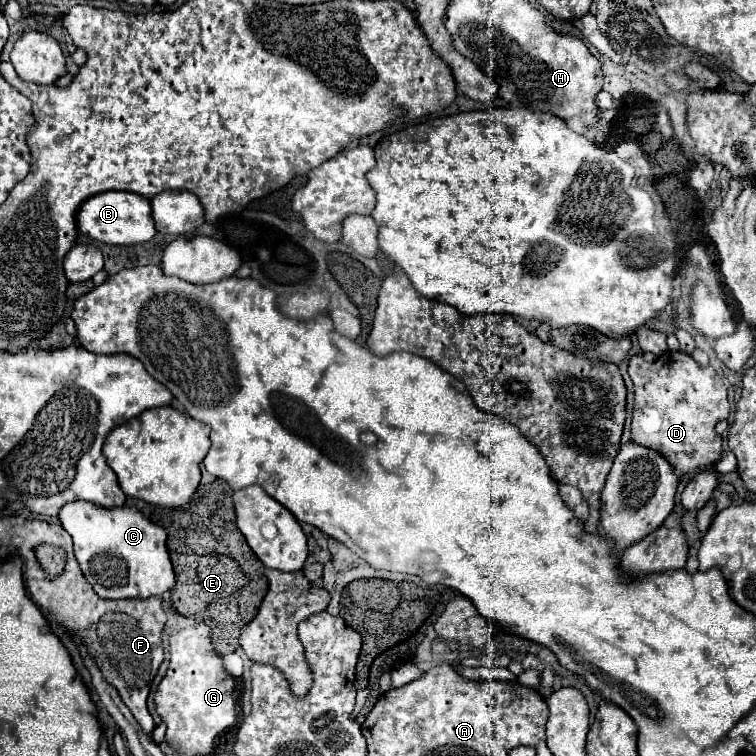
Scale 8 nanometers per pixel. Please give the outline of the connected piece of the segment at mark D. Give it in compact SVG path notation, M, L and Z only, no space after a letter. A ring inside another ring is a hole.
M668 351L654 363L646 363L642 355L634 355L628 373L634 381L632 441L658 449L658 453L670 461L678 477L686 471L712 467L722 455L722 437L714 427L730 413L726 385L716 371L710 365L698 365L688 353Z

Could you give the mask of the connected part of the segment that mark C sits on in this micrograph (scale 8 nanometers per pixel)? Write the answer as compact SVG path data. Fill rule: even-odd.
M86 501L66 503L60 513L62 527L74 539L74 553L84 577L102 599L148 599L174 587L174 571L166 549L164 527L146 519L136 507L116 509Z

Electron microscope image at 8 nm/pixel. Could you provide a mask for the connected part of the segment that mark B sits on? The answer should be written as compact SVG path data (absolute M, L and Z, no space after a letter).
M104 191L86 199L76 213L76 229L78 233L84 233L108 245L146 243L156 235L156 229L152 223L150 201L130 191Z

